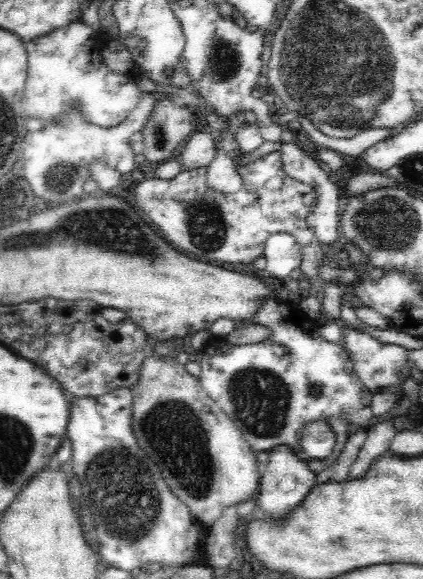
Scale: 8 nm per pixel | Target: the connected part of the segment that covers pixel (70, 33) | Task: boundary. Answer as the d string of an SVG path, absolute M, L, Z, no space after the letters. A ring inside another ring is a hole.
M79 20L62 29L56 29L50 35L44 35L44 37L38 37L38 39L26 43L27 76L23 87L23 97L26 99L22 99L26 113L30 117L52 119L65 112L74 102L78 102L81 105L82 116L88 123L110 128L116 127L126 120L135 111L142 93L138 91L138 80L132 74L112 73L103 64L100 50L108 41L109 39L103 33L92 32L90 26L86 26L82 20Z

